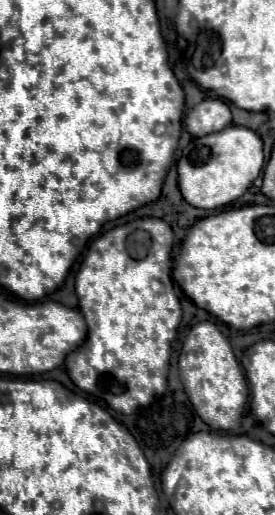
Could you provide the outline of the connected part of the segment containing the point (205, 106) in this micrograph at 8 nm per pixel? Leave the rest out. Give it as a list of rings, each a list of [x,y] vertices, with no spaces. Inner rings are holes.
[[[204,99],[186,115],[184,123],[192,137],[204,137],[228,127],[232,123],[232,113],[222,99]]]

